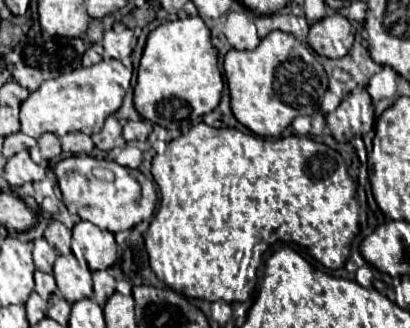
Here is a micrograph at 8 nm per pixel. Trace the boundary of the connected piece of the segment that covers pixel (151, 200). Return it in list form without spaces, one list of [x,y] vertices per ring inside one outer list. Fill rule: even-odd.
[[[68,157],[56,165],[58,185],[62,189],[62,199],[71,213],[80,219],[94,223],[100,229],[118,233],[128,231],[140,221],[150,219],[158,203],[156,187],[140,171],[118,165],[116,161],[104,159],[96,161],[92,157]],[[144,191],[144,209],[140,207],[140,197]]]

